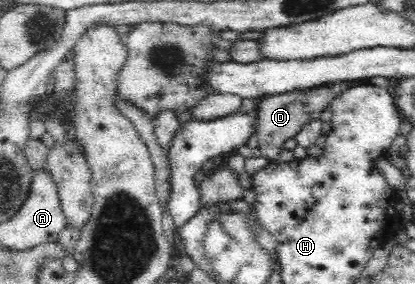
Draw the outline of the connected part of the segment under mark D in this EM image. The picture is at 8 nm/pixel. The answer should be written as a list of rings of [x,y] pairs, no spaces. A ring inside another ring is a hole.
[[[341,82],[325,84],[321,87],[305,91],[292,91],[291,93],[266,96],[257,105],[258,120],[255,137],[257,137],[262,156],[270,162],[277,162],[281,155],[282,145],[299,133],[303,124],[320,118],[321,112],[327,108],[333,95],[337,95],[341,89],[353,85],[353,82]]]

